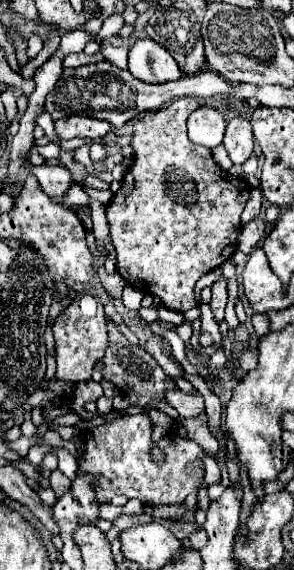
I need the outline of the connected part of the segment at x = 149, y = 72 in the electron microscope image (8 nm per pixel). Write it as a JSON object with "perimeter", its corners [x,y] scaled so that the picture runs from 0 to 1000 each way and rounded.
{"perimeter":[[[476,67],[442,88],[442,126],[456,137],[503,147],[551,147],[605,140],[619,123],[571,88],[531,77],[517,67]]]}

